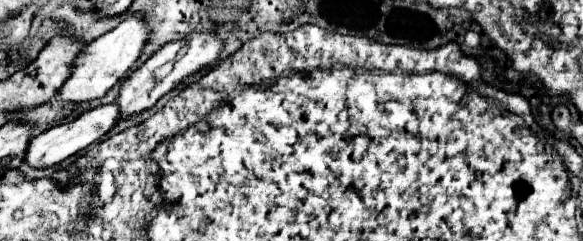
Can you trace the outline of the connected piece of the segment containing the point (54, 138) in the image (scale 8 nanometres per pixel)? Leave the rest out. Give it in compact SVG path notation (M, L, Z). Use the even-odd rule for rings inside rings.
M108 104L108 106L98 106L86 114L82 114L80 118L76 118L74 122L68 124L60 124L54 126L38 136L34 136L26 148L26 158L24 162L32 168L50 168L60 164L62 160L70 158L72 154L78 154L80 150L88 148L90 144L98 142L108 130L112 130L116 126L116 116L118 116L118 106L116 104Z

